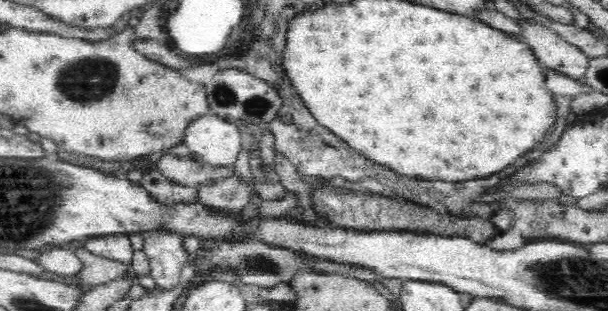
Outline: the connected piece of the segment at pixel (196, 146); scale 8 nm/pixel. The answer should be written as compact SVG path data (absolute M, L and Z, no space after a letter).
M208 112L188 123L183 143L192 154L210 163L225 165L236 161L241 136L232 120Z

